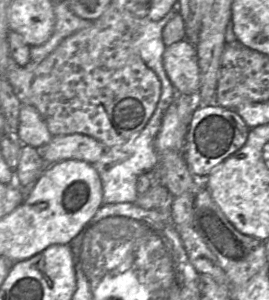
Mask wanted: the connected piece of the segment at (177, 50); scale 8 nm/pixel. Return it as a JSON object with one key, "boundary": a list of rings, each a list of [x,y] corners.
{"boundary":[[[184,39],[166,46],[163,66],[176,92],[197,97],[200,69],[195,45]]]}

